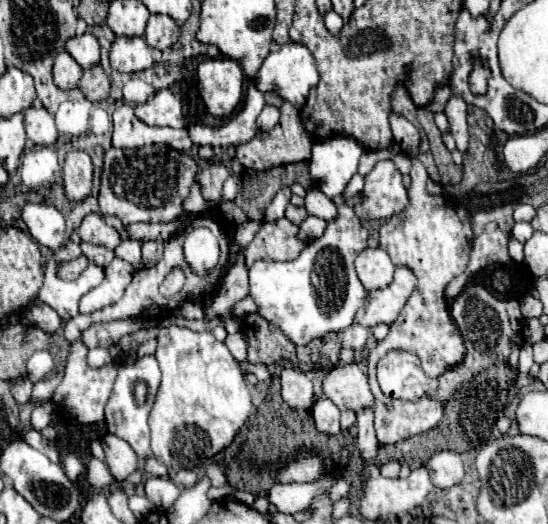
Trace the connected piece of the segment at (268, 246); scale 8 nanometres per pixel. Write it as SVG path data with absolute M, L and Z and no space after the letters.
M286 218L266 222L246 248L246 266L254 260L294 260L304 250L304 242L296 238L298 226Z

